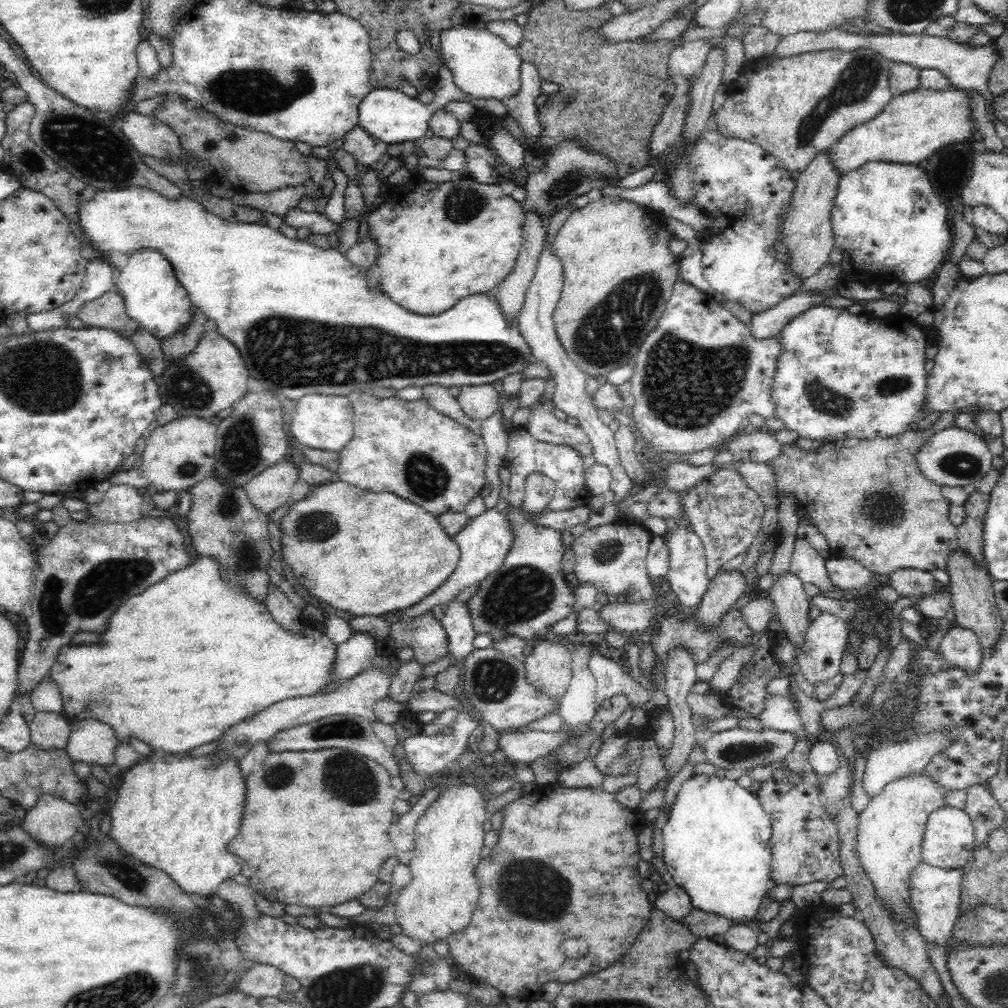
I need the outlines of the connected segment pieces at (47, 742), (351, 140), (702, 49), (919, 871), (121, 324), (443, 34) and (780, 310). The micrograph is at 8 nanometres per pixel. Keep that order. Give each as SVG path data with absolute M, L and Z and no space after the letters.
M39 712L29 724L31 742L40 749L66 749L71 723L57 712Z
M359 124L352 127L341 139L343 149L347 150L357 162L366 166L382 160L387 154L388 144L370 136Z
M707 40L683 41L668 56L667 75L672 82L695 78L702 69L711 46Z
M920 863L918 868L914 868L914 872L910 874L910 896L911 902L913 902L913 910L916 914L916 927L920 931L920 934L924 937L927 943L930 943L932 947L938 945L938 947L944 947L948 949L948 940L952 935L952 928L956 920L956 916L959 912L959 904L961 903L961 888L962 882L964 882L965 868L956 869L942 869L938 866L930 866Z
M115 290L86 303L78 310L77 316L87 328L111 329L124 338L131 338L141 327L136 320L128 316L124 298Z
M464 22L436 33L436 48L460 90L479 98L504 99L519 94L522 60L519 53L509 48L502 38L481 26L468 26Z
M794 293L791 297L783 299L770 309L754 314L749 329L755 340L768 340L777 337L782 328L792 318L799 316L805 310L818 307L827 296L820 294Z

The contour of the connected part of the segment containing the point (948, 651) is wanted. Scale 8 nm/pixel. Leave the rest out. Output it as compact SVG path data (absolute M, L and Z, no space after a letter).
M953 624L942 638L943 659L961 670L976 670L983 651L978 635L968 628Z

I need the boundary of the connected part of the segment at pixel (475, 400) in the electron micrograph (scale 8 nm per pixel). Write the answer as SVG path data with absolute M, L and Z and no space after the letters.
M490 383L478 386L461 386L457 400L466 416L482 422L500 410L499 398L500 394L494 390L494 386Z

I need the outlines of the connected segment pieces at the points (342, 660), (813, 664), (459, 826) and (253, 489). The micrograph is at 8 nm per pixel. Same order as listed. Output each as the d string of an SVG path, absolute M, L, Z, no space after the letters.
M354 634L347 642L339 644L331 671L331 689L360 674L362 670L370 669L377 655L377 644L368 634Z
M821 611L811 620L805 644L796 650L796 660L810 684L818 684L839 674L847 638L846 622L840 617Z
M452 785L446 787L429 808L419 817L414 828L415 849L409 862L411 882L398 891L395 907L395 922L400 924L403 933L410 938L420 938L425 946L431 946L436 940L444 940L446 936L462 931L470 922L472 912L478 902L478 880L475 868L482 860L480 851L484 846L484 823L486 803L476 785Z
M282 460L252 477L245 490L252 504L268 515L287 502L298 480L299 468L293 462Z

